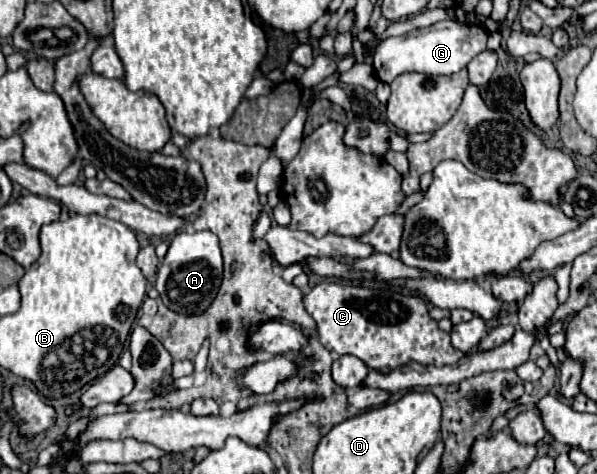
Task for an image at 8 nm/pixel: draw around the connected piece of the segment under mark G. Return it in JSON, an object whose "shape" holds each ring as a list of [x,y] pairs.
{"shape":[[[447,20],[445,24],[413,30],[405,36],[387,38],[375,50],[375,74],[381,82],[393,82],[399,74],[405,72],[425,72],[425,74],[455,74],[465,68],[477,54],[485,50],[487,32],[479,24],[459,24],[455,20]]]}

